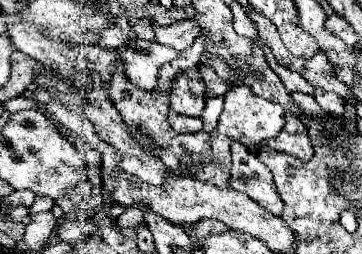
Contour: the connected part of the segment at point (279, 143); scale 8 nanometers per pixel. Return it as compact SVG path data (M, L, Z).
M288 110L288 133L284 132L283 136L265 140L263 144L273 146L279 152L291 154L303 162L311 160L311 154L313 154L313 146L309 142L304 124L290 110Z

